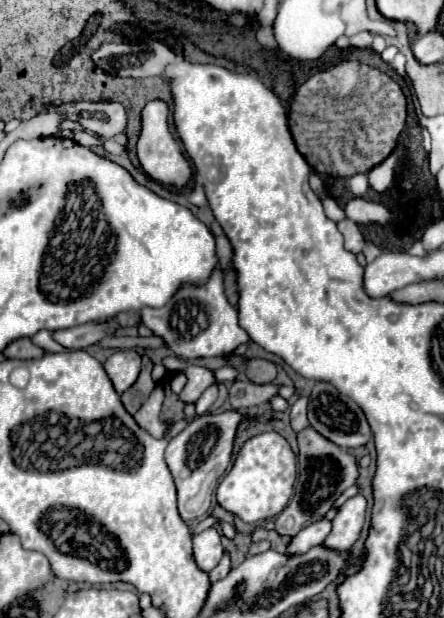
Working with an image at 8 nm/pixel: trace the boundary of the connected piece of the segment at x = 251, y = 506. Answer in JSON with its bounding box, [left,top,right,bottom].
[216,431,296,523]

